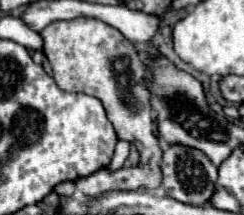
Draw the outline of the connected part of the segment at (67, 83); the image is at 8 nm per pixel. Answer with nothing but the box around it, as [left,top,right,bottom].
[40,17,162,198]

